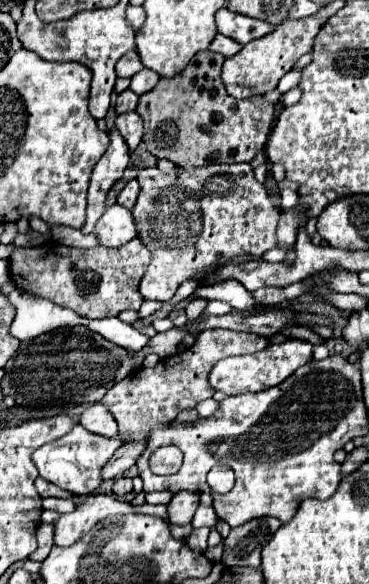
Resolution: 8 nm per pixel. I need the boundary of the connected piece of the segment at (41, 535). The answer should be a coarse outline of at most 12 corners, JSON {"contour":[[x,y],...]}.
{"contour":[[41,523],[37,551],[29,559],[43,561],[53,547],[53,525]]}

